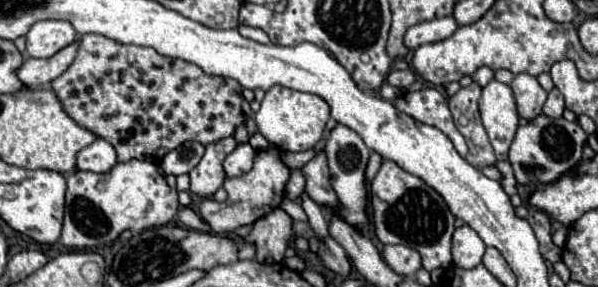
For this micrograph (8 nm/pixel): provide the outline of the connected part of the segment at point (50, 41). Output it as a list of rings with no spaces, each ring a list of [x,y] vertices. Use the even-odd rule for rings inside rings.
[[[42,20],[36,22],[26,34],[26,50],[34,58],[50,58],[64,46],[76,40],[76,30],[70,22],[62,20]]]

